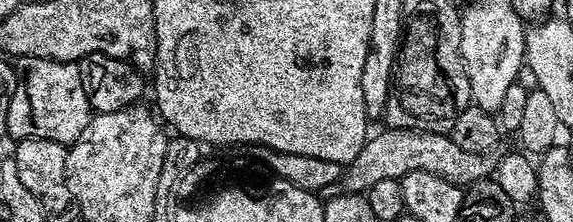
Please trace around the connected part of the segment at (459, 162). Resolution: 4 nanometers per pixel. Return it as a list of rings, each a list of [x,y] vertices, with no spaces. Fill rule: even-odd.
[[[384,128],[385,131],[372,134],[359,151],[354,161],[346,164],[340,178],[334,182],[337,196],[366,194],[376,182],[389,179],[401,179],[409,172],[429,172],[441,176],[453,184],[466,187],[477,180],[490,178],[497,168],[498,156],[494,152],[467,153],[455,143],[450,134],[435,131],[413,131],[405,128]]]

